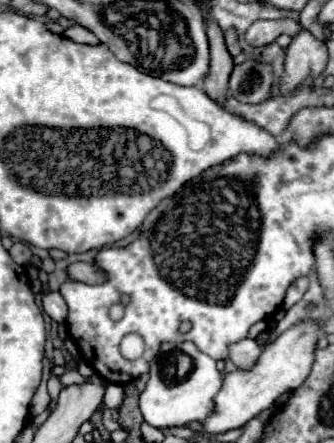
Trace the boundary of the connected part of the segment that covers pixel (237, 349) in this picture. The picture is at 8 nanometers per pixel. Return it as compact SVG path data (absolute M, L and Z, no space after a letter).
M243 339L243 341L237 341L235 345L231 345L229 359L235 363L235 367L249 371L257 363L261 351L263 349L253 339Z

